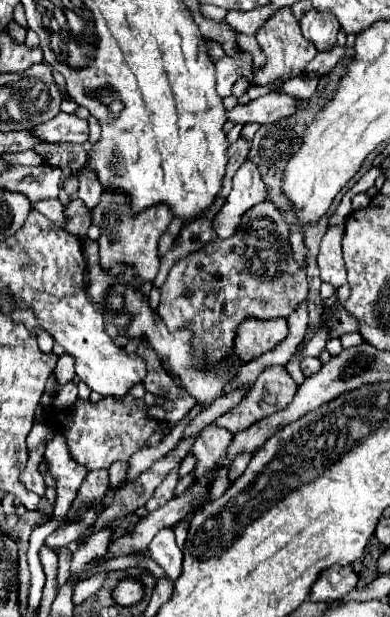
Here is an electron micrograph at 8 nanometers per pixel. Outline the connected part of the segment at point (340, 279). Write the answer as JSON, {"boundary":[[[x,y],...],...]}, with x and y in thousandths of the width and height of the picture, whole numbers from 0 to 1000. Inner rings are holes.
{"boundary":[[[877,363],[846,366],[846,373],[826,386],[815,412],[821,451],[826,457],[851,460],[856,467],[887,460],[887,431],[877,421],[877,382],[882,382]]]}

